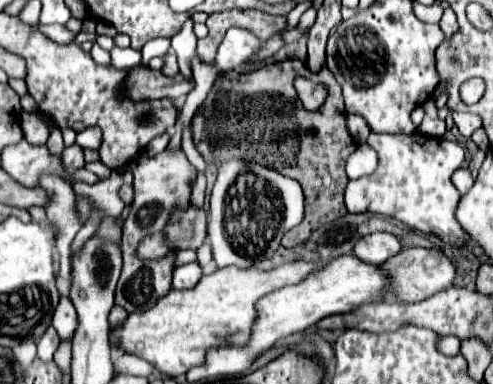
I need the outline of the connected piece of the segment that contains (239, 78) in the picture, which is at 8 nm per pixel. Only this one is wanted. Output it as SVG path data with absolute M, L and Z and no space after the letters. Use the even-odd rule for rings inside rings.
M296 59L272 63L248 75L230 71L224 79L220 77L214 83L212 93L196 111L192 119L192 137L200 155L214 165L218 165L218 159L242 155L242 159L258 159L258 163L266 163L302 185L306 219L282 237L284 247L304 243L318 227L346 215L344 189L348 177L344 167L356 143L346 129L342 89L326 65L314 73L304 61ZM290 69L310 81L328 85L328 99L318 111L312 113L302 107L290 83Z

